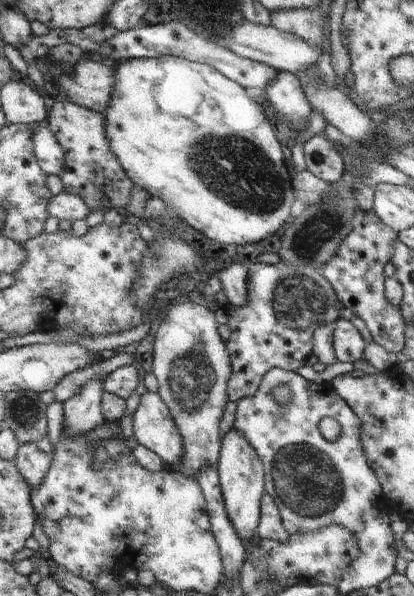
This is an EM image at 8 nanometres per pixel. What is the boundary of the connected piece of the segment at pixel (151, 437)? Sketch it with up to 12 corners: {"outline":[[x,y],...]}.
{"outline":[[141,391],[131,419],[137,443],[167,469],[183,439],[161,397]]}

